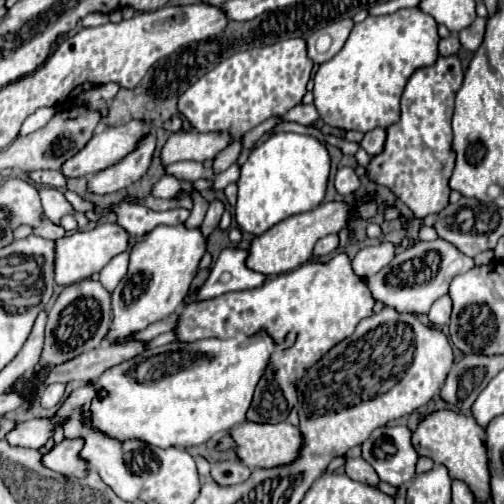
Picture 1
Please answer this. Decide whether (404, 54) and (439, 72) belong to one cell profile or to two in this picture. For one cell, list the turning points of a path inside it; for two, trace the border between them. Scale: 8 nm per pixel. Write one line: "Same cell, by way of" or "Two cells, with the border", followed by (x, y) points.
Two cells, with the border (386, 129), (391, 124), (399, 121), (401, 94), (409, 78), (419, 68), (433, 66), (440, 55)

